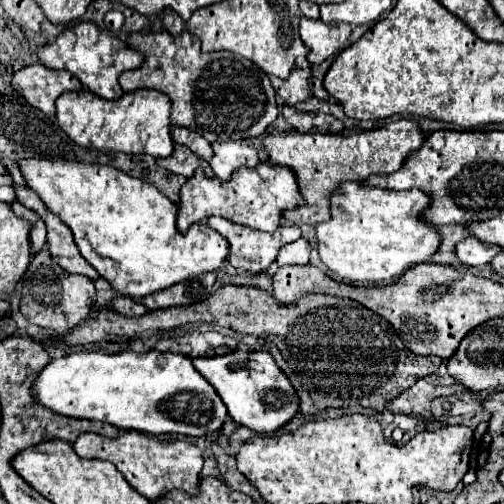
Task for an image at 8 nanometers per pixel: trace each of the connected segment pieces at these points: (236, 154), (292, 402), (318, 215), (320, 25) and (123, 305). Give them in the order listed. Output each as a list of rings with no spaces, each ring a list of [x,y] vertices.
[[[236,140],[214,142],[212,150],[214,156],[210,158],[210,166],[216,178],[220,180],[230,180],[234,170],[240,170],[242,166],[254,168],[260,162],[258,150],[248,142],[236,142]]]
[[[232,352],[214,358],[194,358],[194,368],[214,386],[222,398],[228,416],[240,424],[248,426],[258,434],[272,434],[288,420],[294,418],[298,410],[298,394],[290,386],[286,374],[280,372],[270,352]]]
[[[396,120],[388,122],[382,128],[352,134],[320,132],[302,134],[290,130],[290,132],[272,132],[262,138],[266,160],[294,170],[296,180],[300,184],[304,206],[282,212],[282,218],[294,224],[326,222],[330,218],[330,196],[334,194],[338,184],[346,180],[362,182],[370,174],[396,172],[402,166],[402,162],[422,146],[422,142],[424,142],[422,130],[412,120]]]
[[[300,20],[300,38],[308,46],[310,64],[320,64],[336,54],[348,42],[352,28],[348,24],[326,24],[322,20]]]
[[[118,296],[118,298],[114,298],[114,300],[112,300],[112,308],[118,310],[120,314],[124,314],[124,316],[140,316],[140,314],[146,312],[146,308],[142,306],[140,300],[132,300],[132,298],[128,298],[128,296]]]

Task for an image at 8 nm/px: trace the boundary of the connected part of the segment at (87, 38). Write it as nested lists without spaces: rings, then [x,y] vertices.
[[[76,22],[68,26],[52,44],[46,44],[38,50],[38,58],[48,68],[68,70],[76,74],[88,90],[106,100],[118,100],[122,96],[118,76],[124,70],[134,70],[142,64],[142,54],[138,50],[130,48],[120,38],[112,36],[108,30],[100,30],[92,22]]]

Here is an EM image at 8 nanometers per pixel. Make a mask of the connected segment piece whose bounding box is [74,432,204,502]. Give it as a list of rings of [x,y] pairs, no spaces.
[[[94,432],[80,434],[74,442],[74,450],[82,458],[98,458],[112,462],[128,480],[128,484],[138,490],[148,500],[158,500],[170,490],[184,490],[192,496],[198,494],[200,470],[202,470],[202,452],[188,440],[162,440],[148,434],[124,432],[120,438],[102,438]]]

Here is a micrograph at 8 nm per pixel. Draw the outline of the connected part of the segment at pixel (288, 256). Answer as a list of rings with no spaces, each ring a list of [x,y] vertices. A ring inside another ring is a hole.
[[[300,238],[296,242],[290,242],[286,246],[282,246],[276,262],[278,266],[288,266],[288,264],[308,264],[308,256],[310,256],[310,244],[306,238]]]

